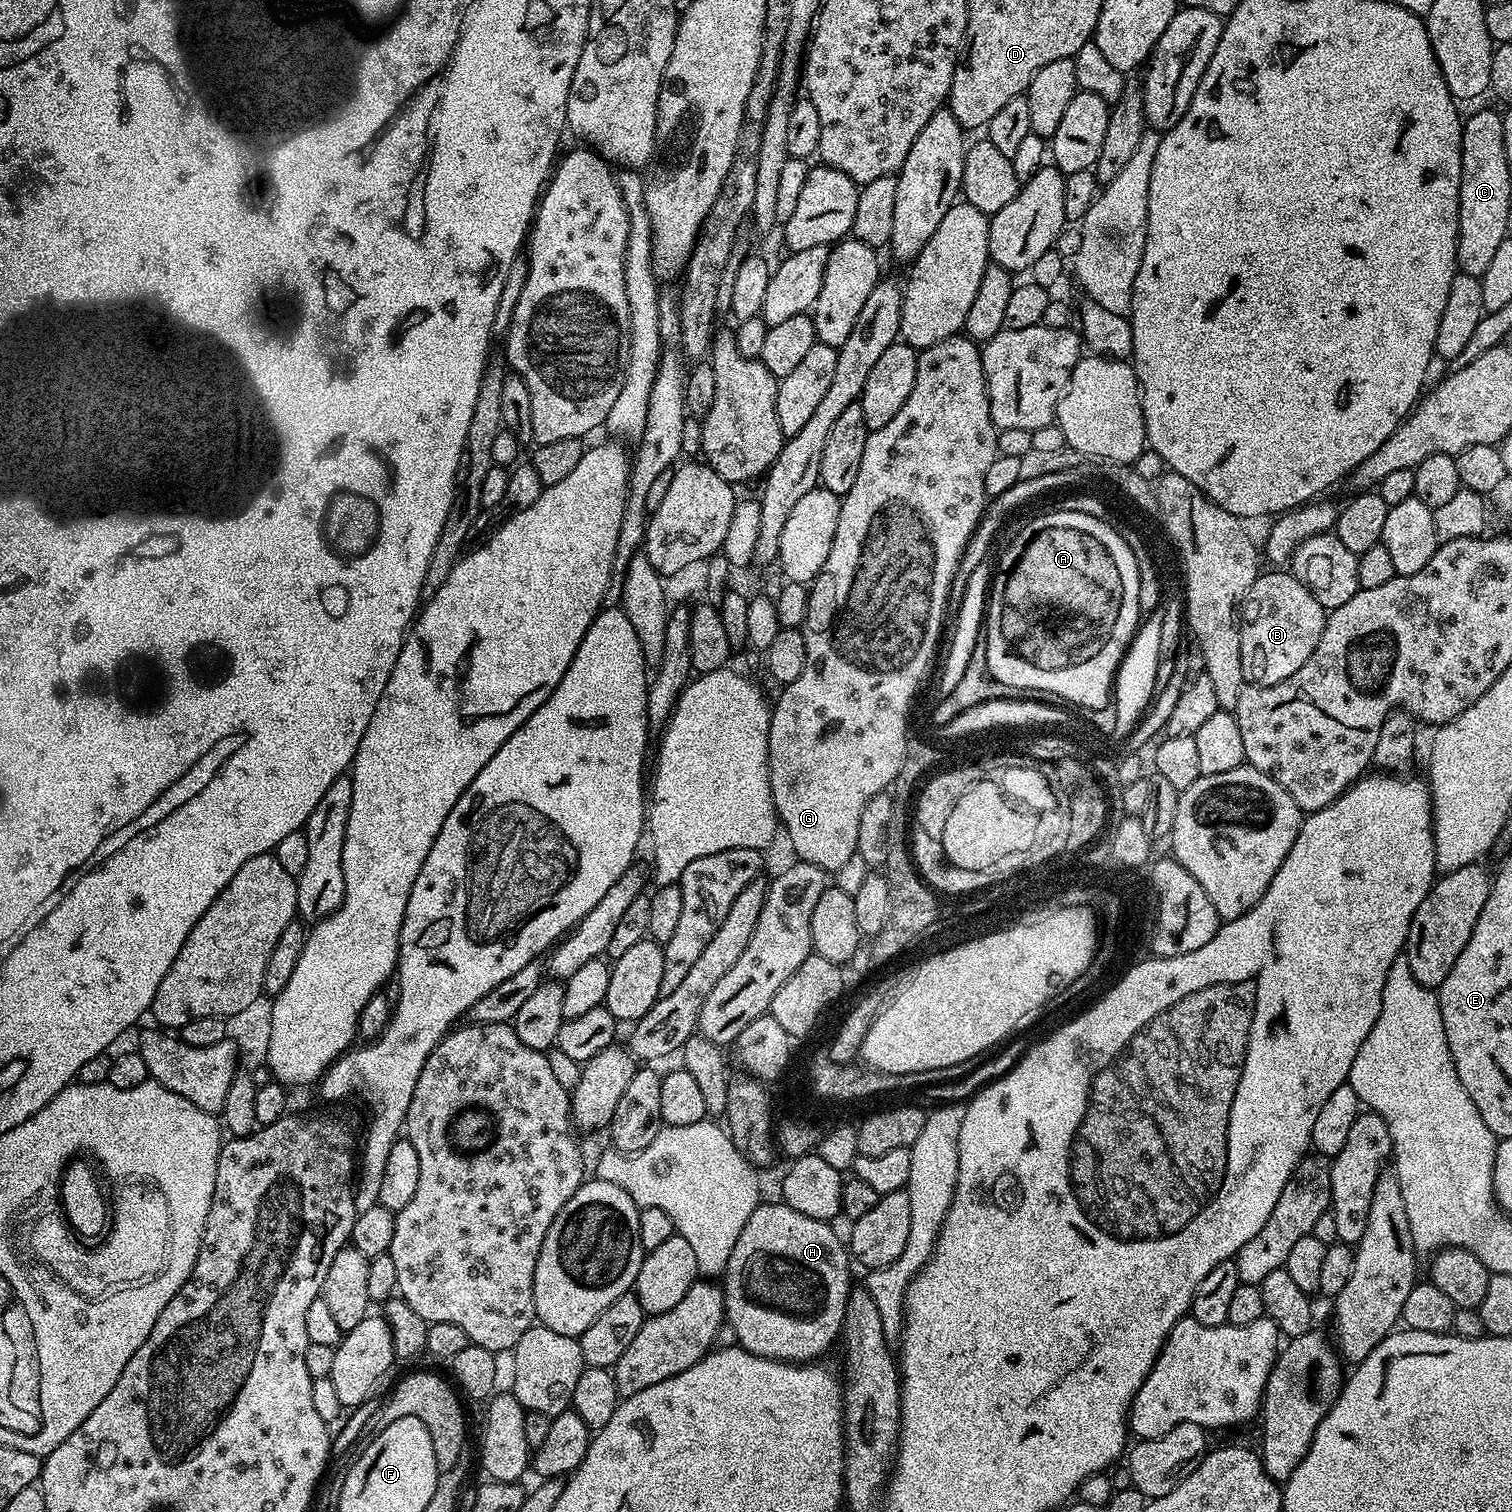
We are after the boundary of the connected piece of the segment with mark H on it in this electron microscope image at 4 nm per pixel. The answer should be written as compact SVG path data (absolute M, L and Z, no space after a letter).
M783 1202L757 1204L746 1226L742 1226L742 1234L738 1234L734 1250L730 1250L730 1262L722 1277L726 1324L739 1347L767 1360L807 1364L819 1361L823 1357L820 1355L835 1340L837 1343L841 1339L844 1311L850 1295L850 1252L832 1227L829 1221L806 1218L806 1214L798 1214L798 1210Z

